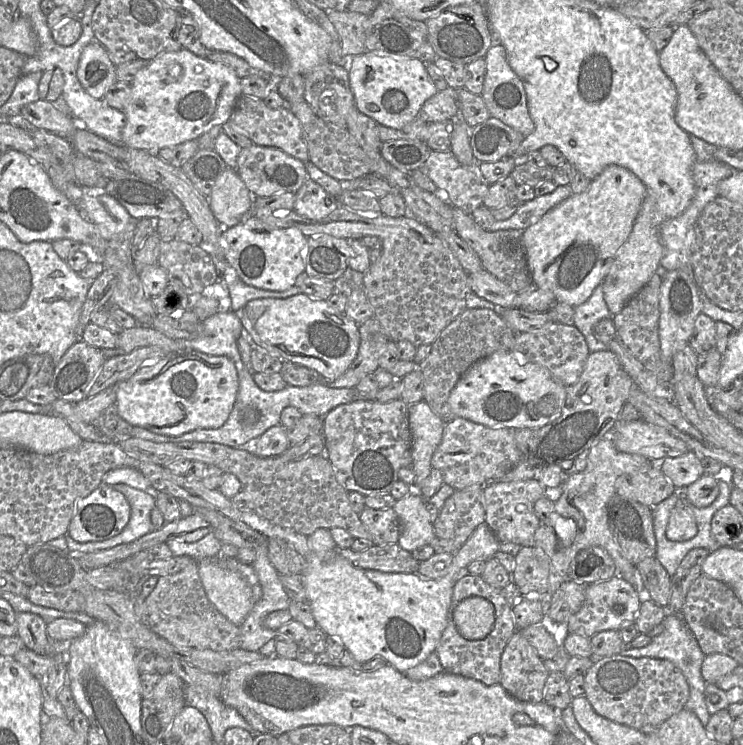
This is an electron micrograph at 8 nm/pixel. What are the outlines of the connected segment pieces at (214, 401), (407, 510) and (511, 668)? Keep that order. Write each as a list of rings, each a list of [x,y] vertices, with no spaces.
[[[199,351],[169,354],[138,369],[130,378],[118,383],[116,405],[119,415],[133,427],[142,427],[165,436],[180,436],[197,429],[218,429],[227,421],[238,393],[235,364],[226,356]]]
[[[412,490],[405,497],[396,500],[393,509],[401,524],[397,542],[401,548],[412,552],[430,544],[436,535],[425,510],[425,499],[417,491]]]
[[[517,629],[501,656],[499,684],[520,701],[540,703],[544,700],[549,673],[535,649]]]

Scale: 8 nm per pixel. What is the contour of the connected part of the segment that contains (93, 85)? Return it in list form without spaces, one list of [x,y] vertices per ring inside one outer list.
[[[94,40],[81,53],[77,78],[89,95],[95,99],[102,99],[117,82],[115,67],[108,56],[108,51]]]

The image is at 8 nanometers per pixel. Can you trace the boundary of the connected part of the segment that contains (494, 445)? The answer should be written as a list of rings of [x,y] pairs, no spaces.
[[[454,417],[445,423],[442,439],[432,456],[431,465],[441,471],[444,484],[455,490],[499,481],[521,459],[521,451],[515,443],[516,429],[519,428],[490,428],[466,418]]]

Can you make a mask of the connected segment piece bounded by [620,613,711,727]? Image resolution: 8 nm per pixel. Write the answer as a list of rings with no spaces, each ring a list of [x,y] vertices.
[[[667,613],[662,623],[664,624],[663,632],[657,637],[652,638],[647,646],[635,649],[626,647],[620,652],[620,655],[633,658],[649,657],[666,659],[677,666],[689,686],[689,698],[684,708],[695,713],[705,727],[711,716],[707,710],[704,696],[707,683],[701,675],[701,666],[706,655],[701,651],[695,636],[682,619],[681,614]]]

